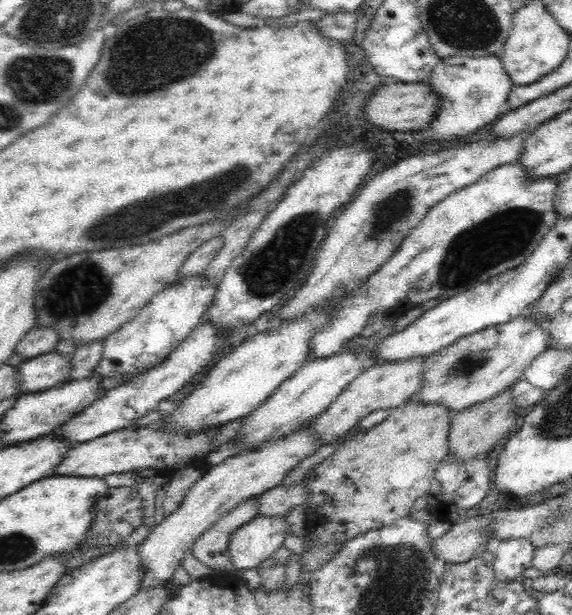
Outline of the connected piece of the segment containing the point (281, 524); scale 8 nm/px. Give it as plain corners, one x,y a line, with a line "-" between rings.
283,516
279,517
255,517
249,523
245,523
240,529
237,529
227,542
229,551
229,562
235,573
240,569
258,568
259,563
272,557
277,550
283,546
283,541
288,535
288,523

